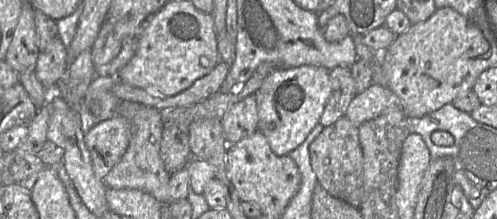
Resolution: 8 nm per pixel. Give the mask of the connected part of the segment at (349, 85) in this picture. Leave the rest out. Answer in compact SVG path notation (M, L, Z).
M338 66L330 71L332 92L324 108L320 123L327 127L345 116L349 104L356 96L356 82L351 68Z

